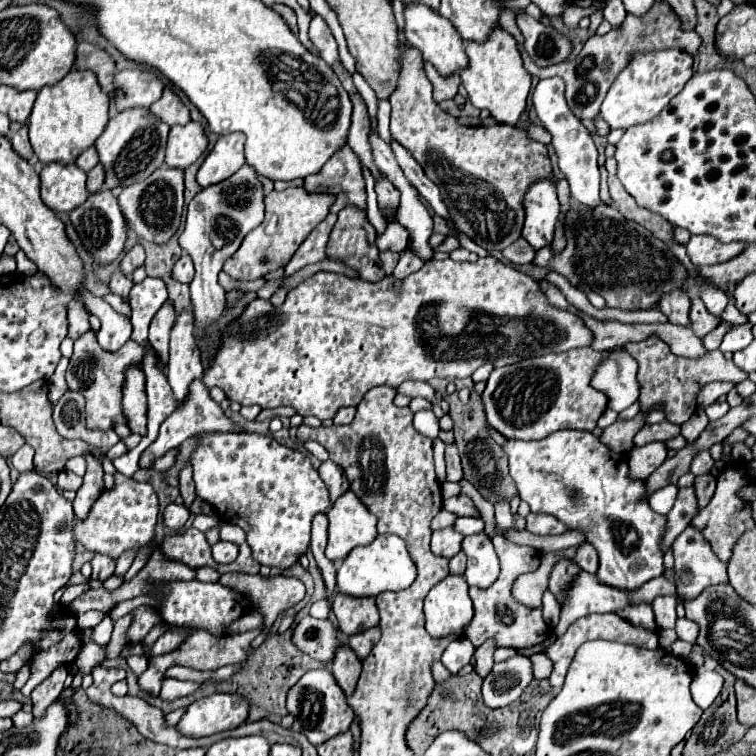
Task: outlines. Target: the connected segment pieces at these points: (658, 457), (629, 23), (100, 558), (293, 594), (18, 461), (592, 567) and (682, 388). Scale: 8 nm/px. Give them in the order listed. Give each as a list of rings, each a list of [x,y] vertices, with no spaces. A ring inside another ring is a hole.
[[[652,441],[644,447],[632,447],[632,451],[628,453],[628,465],[630,465],[630,471],[638,475],[638,479],[648,479],[650,473],[658,469],[662,461],[666,461],[666,457],[668,457],[666,443]]]
[[[656,1],[642,17],[628,13],[620,27],[612,29],[606,35],[590,37],[574,61],[564,61],[550,67],[536,67],[536,63],[532,63],[524,51],[522,51],[522,59],[524,59],[526,71],[532,77],[538,77],[538,79],[554,77],[554,75],[562,77],[566,83],[566,101],[574,111],[574,115],[578,115],[580,119],[594,119],[598,115],[600,103],[604,101],[604,95],[616,81],[618,73],[622,73],[628,67],[632,55],[660,51],[660,49],[678,49],[696,57],[700,45],[702,45],[702,37],[694,29],[682,31],[682,21],[674,13],[674,9],[666,1]]]
[[[96,555],[92,559],[92,575],[90,575],[90,579],[106,581],[114,573],[114,567],[116,567],[114,559],[106,559],[104,555]]]
[[[224,573],[220,575],[220,583],[238,587],[238,591],[246,591],[246,595],[250,595],[252,607],[264,615],[264,629],[260,637],[266,637],[266,631],[280,613],[294,607],[304,597],[304,583],[288,575],[262,577],[260,573]]]
[[[24,445],[20,447],[14,455],[12,455],[12,465],[22,473],[26,469],[32,469],[32,457],[34,457],[34,449],[30,445]]]
[[[584,541],[584,543],[578,545],[574,561],[578,563],[580,569],[584,569],[588,573],[596,573],[596,569],[598,569],[598,551],[590,543]]]
[[[648,335],[644,341],[638,341],[638,343],[628,341],[624,345],[624,349],[638,361],[642,411],[648,411],[654,403],[662,403],[662,411],[666,413],[666,419],[676,425],[682,425],[684,421],[688,421],[692,417],[692,413],[696,411],[694,397],[702,385],[712,383],[712,381],[740,383],[740,381],[748,379],[748,373],[742,371],[740,367],[736,367],[732,361],[724,359],[722,351],[718,351],[718,349],[706,353],[706,359],[684,359],[678,355],[674,359],[674,353],[670,351],[670,347],[666,347],[666,343],[656,335]]]

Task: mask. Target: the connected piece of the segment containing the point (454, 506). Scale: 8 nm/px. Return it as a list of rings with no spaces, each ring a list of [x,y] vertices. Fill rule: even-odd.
[[[456,495],[456,497],[450,497],[450,499],[444,499],[444,509],[456,513],[456,515],[472,515],[472,517],[480,517],[480,513],[476,511],[474,503],[470,497],[466,495]]]

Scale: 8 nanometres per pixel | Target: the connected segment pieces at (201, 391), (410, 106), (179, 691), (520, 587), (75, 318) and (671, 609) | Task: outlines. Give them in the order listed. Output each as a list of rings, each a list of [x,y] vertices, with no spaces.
[[[194,379],[190,383],[190,387],[188,387],[188,395],[186,395],[186,401],[182,403],[182,407],[176,407],[176,411],[166,417],[166,421],[160,425],[158,439],[142,453],[140,467],[142,469],[150,469],[150,459],[156,459],[158,455],[164,455],[168,449],[180,447],[180,443],[184,443],[192,435],[210,433],[210,431],[222,431],[222,433],[226,433],[226,431],[240,431],[240,429],[230,423],[230,419],[222,413],[220,405],[210,397],[208,387],[204,385],[204,381],[202,379]]]
[[[400,43],[398,49],[400,49],[398,85],[390,95],[392,137],[414,155],[414,159],[426,171],[428,179],[438,183],[442,201],[446,203],[456,227],[462,233],[466,233],[470,239],[474,239],[480,247],[488,251],[502,251],[522,235],[522,223],[524,223],[522,195],[526,191],[526,185],[538,177],[552,177],[552,167],[546,147],[542,143],[528,139],[524,129],[512,125],[502,125],[502,123],[496,123],[492,127],[458,125],[456,119],[444,113],[438,107],[438,103],[432,99],[432,83],[428,81],[422,69],[422,51],[406,43]]]
[[[166,677],[166,679],[164,679],[164,685],[162,685],[162,691],[160,691],[160,697],[162,697],[162,701],[174,701],[174,699],[192,695],[192,693],[196,693],[198,689],[200,689],[200,683],[180,681],[180,679]]]
[[[546,553],[542,555],[542,561],[540,561],[540,567],[532,573],[524,573],[520,575],[514,585],[512,585],[512,597],[524,605],[524,607],[536,607],[540,609],[542,607],[542,593],[546,591],[548,587],[548,575],[550,575],[550,567],[554,567],[554,559],[556,553]]]
[[[72,299],[68,303],[68,337],[78,339],[78,335],[86,333],[88,329],[90,329],[90,323],[88,323],[88,311],[84,303],[78,299]]]
[[[656,597],[652,601],[652,609],[654,609],[654,615],[656,615],[656,625],[660,629],[668,629],[668,627],[674,627],[674,621],[676,621],[676,603],[678,603],[678,597]]]

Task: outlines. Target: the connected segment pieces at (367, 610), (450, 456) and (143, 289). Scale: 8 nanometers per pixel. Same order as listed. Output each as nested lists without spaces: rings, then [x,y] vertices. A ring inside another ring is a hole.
[[[338,593],[334,597],[332,611],[334,611],[336,619],[338,619],[338,629],[340,629],[344,639],[348,639],[350,635],[356,635],[360,631],[372,629],[380,621],[376,601],[372,597],[354,599],[350,595]]]
[[[446,443],[446,475],[448,481],[462,479],[462,467],[460,467],[460,455],[456,443]]]
[[[146,277],[142,283],[136,283],[130,291],[130,307],[132,307],[132,339],[138,343],[146,343],[148,335],[148,325],[158,311],[158,307],[168,299],[168,289],[166,283],[158,277]]]

